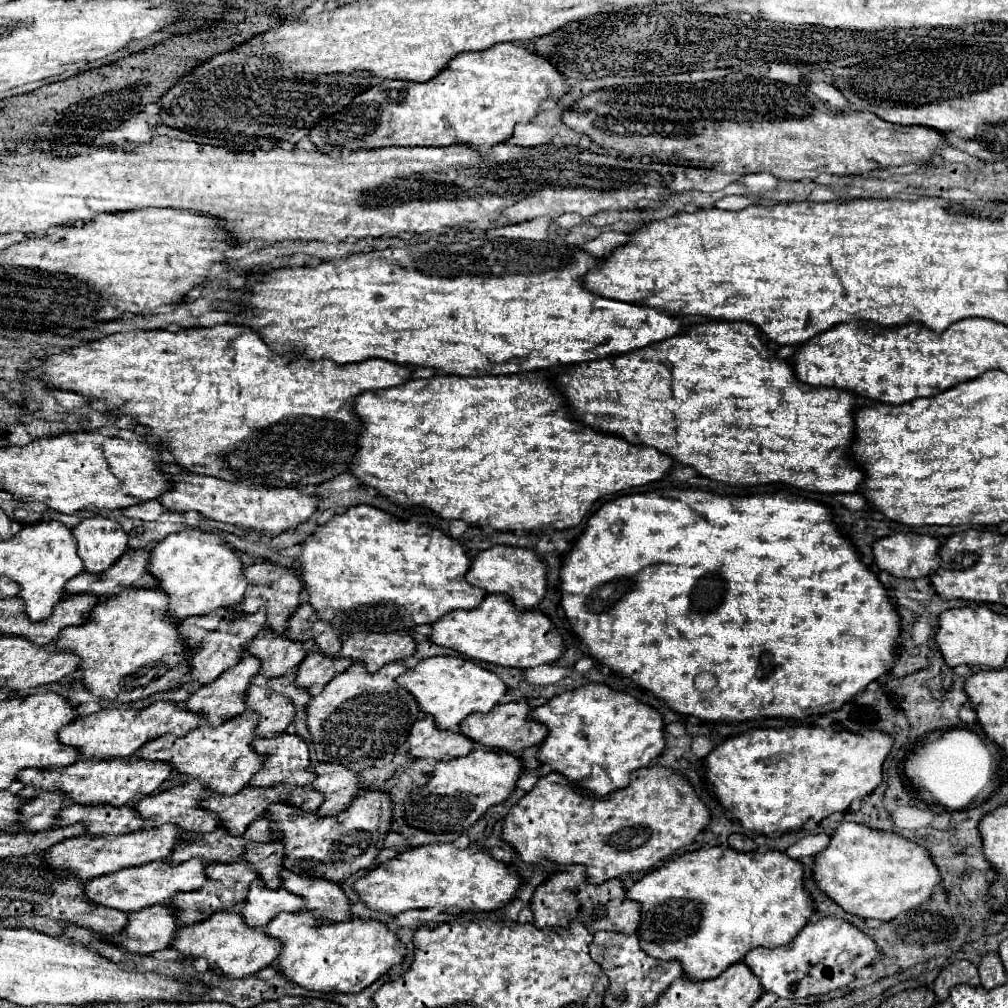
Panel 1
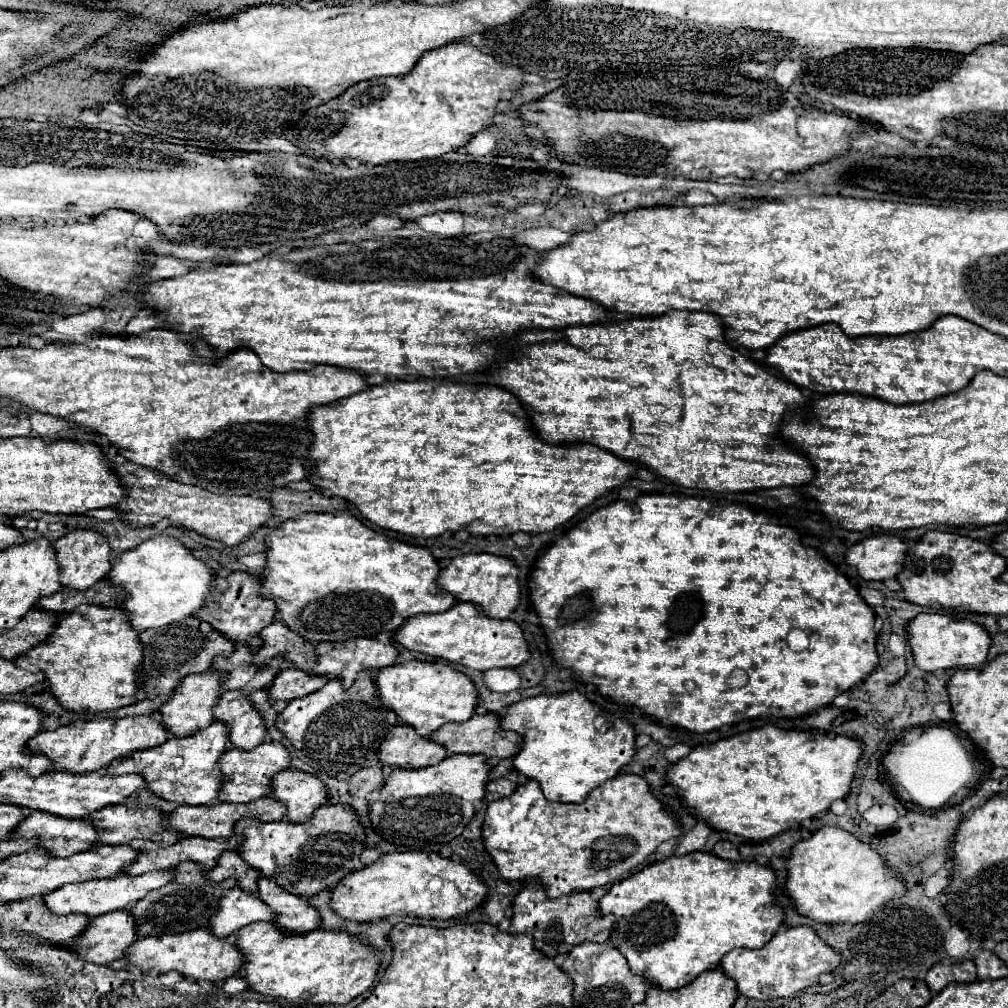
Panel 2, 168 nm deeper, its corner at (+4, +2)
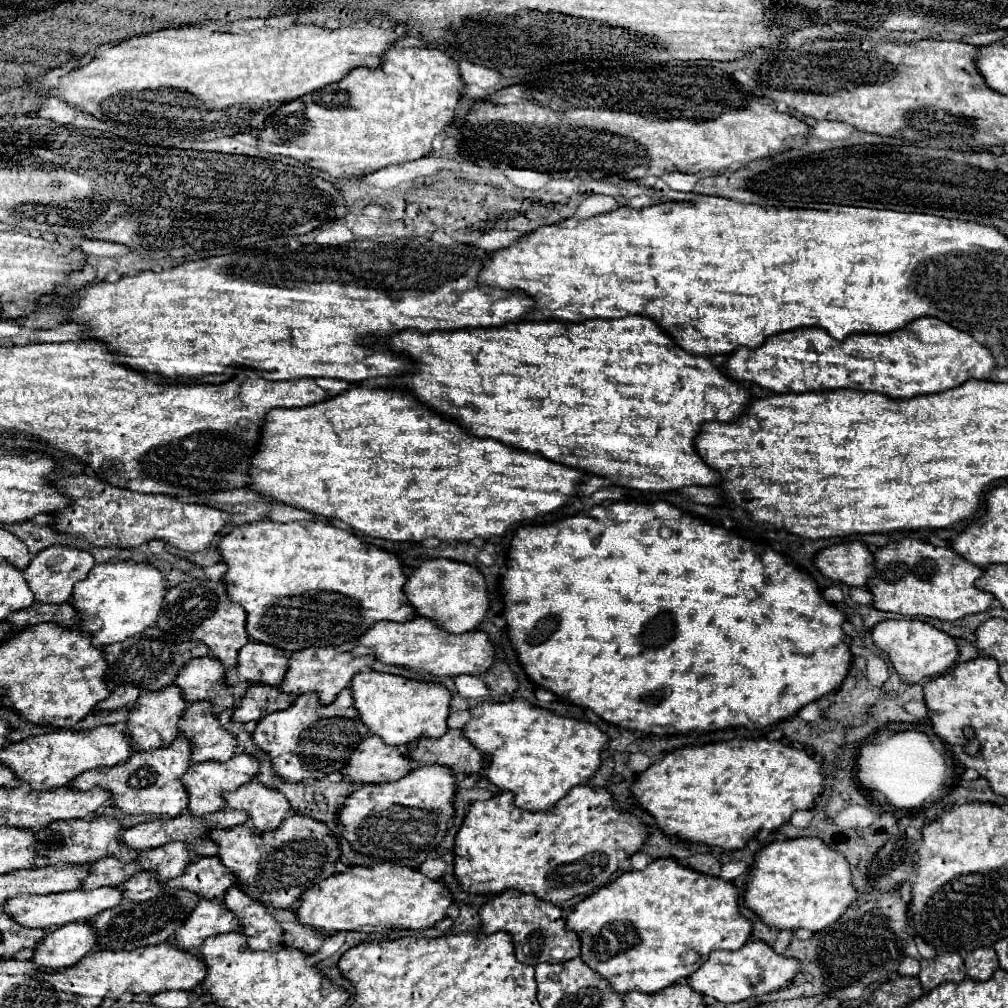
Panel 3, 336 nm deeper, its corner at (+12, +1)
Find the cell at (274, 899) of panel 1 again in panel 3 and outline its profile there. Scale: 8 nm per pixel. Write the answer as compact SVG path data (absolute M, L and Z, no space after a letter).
M200 900L188 920L176 930L174 946L184 952L194 952L204 938L226 932L236 932L236 920L232 920L232 916L228 916L220 904Z

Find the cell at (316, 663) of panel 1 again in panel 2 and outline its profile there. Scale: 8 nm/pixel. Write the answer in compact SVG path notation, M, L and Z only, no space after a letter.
M290 665L276 675L276 679L270 687L270 699L292 701L292 699L298 699L298 697L318 691L320 687L324 687L326 681L328 681L328 677L312 675L312 673L306 673L298 667Z

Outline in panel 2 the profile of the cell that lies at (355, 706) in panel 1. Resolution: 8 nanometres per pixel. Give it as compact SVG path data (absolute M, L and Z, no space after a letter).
M358 677L350 689L342 687L342 679L330 679L316 693L290 701L278 715L276 727L292 741L298 757L316 773L344 779L344 775L354 775L364 767L380 765L380 745L388 731L398 725L398 715L376 699L378 689L370 677Z

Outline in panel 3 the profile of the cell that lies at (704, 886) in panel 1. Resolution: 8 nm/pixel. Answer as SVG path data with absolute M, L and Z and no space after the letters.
M658 858L644 870L632 870L606 884L574 906L566 928L580 936L580 958L610 982L614 992L660 992L680 978L688 978L700 964L684 964L684 954L696 950L706 962L714 950L738 950L746 944L752 924L738 912L734 884L680 866L672 858Z

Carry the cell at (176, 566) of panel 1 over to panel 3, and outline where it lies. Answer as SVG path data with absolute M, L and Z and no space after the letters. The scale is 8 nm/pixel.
M106 562L96 564L86 580L76 584L72 606L82 614L78 628L90 633L92 644L98 648L126 640L150 628L164 606L166 580L150 564L136 562Z

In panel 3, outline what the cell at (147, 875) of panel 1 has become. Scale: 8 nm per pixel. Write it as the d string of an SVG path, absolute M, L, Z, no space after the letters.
M96 888L96 890L72 890L72 892L58 892L46 896L12 896L4 904L4 912L24 928L40 928L40 930L54 930L68 922L86 922L98 912L106 908L114 908L120 904L120 888Z

